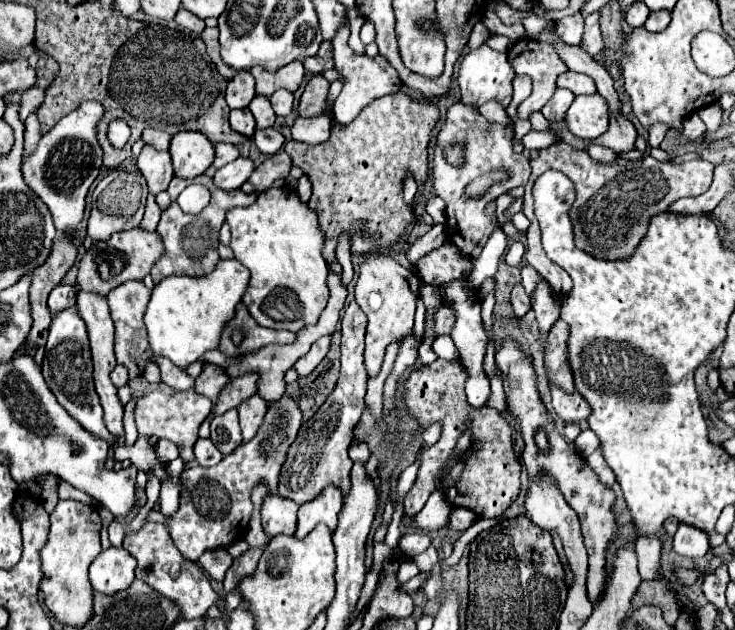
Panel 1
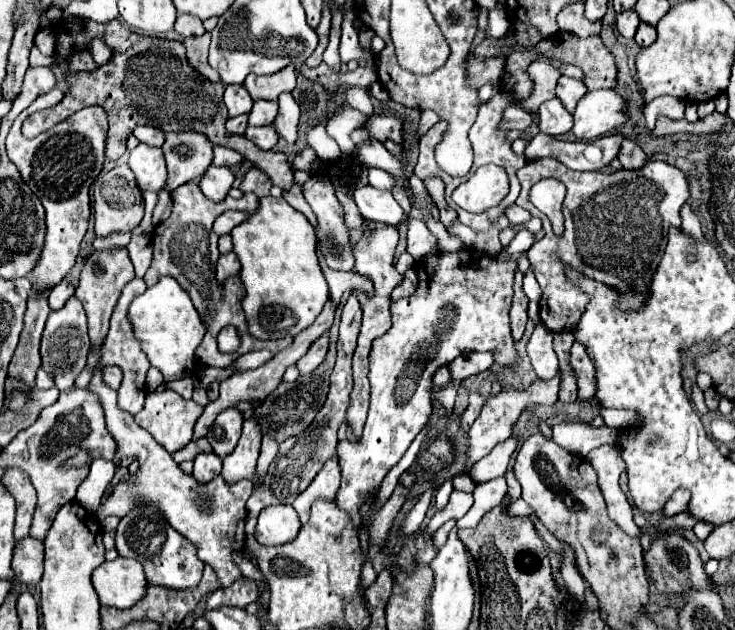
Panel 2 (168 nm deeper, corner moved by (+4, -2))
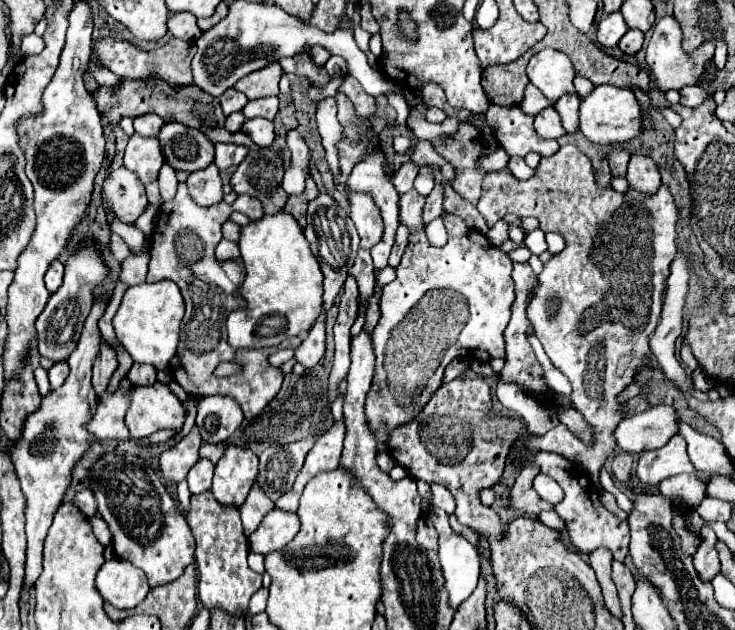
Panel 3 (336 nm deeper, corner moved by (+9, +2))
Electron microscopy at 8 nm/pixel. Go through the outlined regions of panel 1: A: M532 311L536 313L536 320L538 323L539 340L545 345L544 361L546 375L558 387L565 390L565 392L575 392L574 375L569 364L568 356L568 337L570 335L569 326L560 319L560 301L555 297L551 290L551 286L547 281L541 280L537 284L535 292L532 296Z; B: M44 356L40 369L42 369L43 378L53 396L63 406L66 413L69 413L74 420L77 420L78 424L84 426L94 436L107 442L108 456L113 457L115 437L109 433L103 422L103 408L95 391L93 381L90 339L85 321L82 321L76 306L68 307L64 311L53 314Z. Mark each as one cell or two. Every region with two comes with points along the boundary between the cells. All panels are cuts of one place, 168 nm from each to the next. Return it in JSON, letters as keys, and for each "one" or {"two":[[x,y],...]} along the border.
{"A":{"two":[[559,317],[548,331],[545,344]]},"B":"one"}

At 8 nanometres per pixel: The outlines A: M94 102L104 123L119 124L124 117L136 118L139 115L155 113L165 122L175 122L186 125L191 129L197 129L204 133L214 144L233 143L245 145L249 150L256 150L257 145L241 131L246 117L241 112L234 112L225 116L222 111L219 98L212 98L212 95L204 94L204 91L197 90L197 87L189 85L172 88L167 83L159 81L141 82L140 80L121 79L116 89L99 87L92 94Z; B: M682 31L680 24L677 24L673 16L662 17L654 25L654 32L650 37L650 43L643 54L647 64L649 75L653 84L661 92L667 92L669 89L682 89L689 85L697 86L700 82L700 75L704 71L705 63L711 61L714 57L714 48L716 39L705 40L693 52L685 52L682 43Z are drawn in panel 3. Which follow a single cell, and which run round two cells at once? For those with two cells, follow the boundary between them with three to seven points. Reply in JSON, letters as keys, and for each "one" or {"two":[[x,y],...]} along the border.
{"A":{"two":[[225,116],[224,127],[228,131],[240,130]]},"B":"one"}

